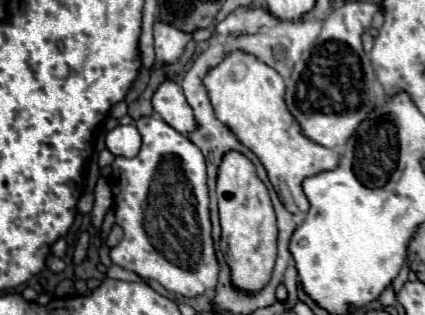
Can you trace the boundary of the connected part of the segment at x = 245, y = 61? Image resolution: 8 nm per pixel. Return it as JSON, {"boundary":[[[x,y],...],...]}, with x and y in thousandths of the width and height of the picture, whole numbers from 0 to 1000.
{"boundary":[[[551,159],[536,165],[518,203],[489,216],[475,260],[489,286],[508,375],[551,419],[565,457],[574,457],[607,495],[673,667],[687,679],[725,673],[725,635],[711,610],[711,571],[758,540],[791,533],[800,514],[800,489],[739,457],[706,419],[701,387],[692,381],[692,368],[682,368],[668,324],[664,241],[602,178]]]}

